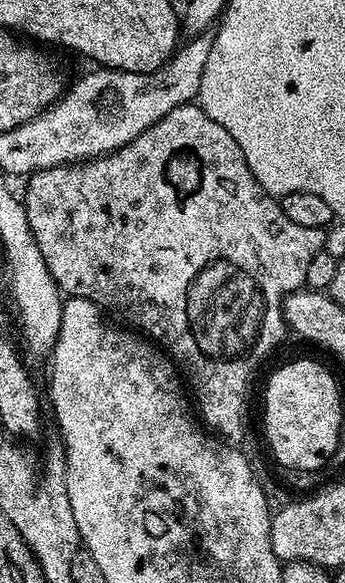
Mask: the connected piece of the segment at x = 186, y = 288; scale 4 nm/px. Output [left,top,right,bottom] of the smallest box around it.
[22,102,325,442]

